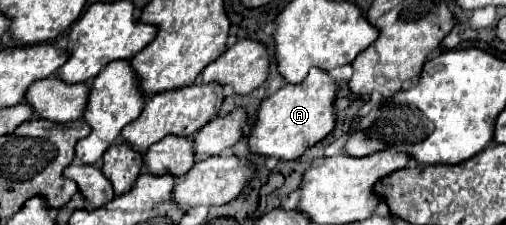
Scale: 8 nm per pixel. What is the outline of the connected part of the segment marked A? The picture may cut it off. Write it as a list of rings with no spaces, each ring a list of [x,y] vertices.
[[[312,68],[300,84],[286,84],[268,96],[260,110],[258,120],[250,132],[250,150],[264,156],[292,160],[302,156],[310,146],[324,140],[336,126],[336,80],[322,68]]]

